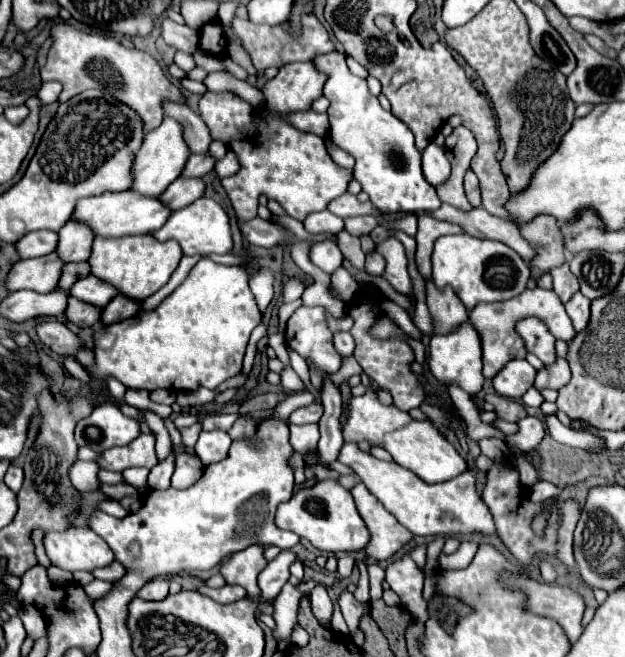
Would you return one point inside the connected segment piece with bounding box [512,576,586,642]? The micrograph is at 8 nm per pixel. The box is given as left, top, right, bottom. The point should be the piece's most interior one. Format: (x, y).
(564, 605)

